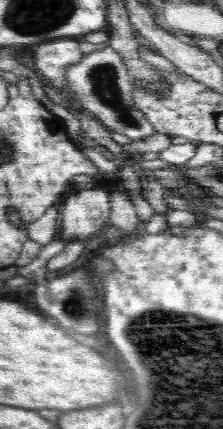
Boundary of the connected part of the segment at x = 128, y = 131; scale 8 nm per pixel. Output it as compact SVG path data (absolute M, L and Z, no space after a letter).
M108 46L86 54L80 63L66 69L66 80L74 87L72 93L76 95L80 109L99 120L110 132L124 134L133 140L141 140L157 132L146 116L133 105L130 74L124 58L116 50Z

